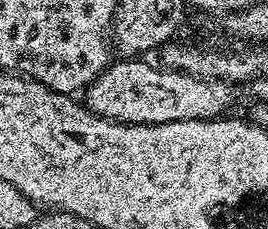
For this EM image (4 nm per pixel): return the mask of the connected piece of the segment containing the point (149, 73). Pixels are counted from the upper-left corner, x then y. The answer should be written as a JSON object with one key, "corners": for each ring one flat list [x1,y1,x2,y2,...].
{"corners":[[117,60,104,70,87,87,83,94,84,105,92,114,109,118,112,122,124,122,126,126,158,126,187,120,216,120,226,113,233,102,234,83,210,78,196,78,178,70,166,70,160,65,148,66,145,60]]}

